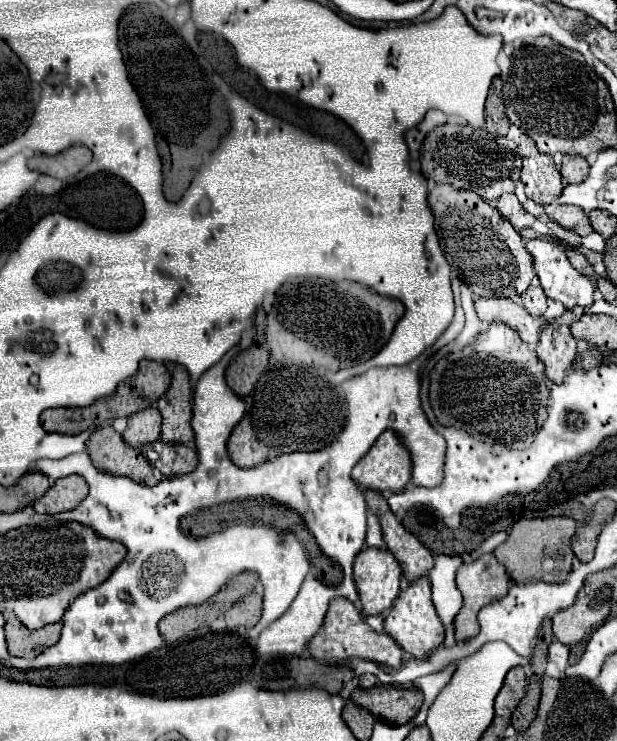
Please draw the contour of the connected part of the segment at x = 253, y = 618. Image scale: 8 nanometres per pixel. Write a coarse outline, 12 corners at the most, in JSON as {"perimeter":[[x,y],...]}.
{"perimeter":[[261,595],[239,599],[227,613],[227,627],[253,627],[261,617]]}

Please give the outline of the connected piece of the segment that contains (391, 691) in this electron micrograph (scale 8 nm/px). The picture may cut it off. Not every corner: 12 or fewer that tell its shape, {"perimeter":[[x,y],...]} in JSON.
{"perimeter":[[375,685],[353,701],[387,723],[403,725],[421,707],[419,689]]}

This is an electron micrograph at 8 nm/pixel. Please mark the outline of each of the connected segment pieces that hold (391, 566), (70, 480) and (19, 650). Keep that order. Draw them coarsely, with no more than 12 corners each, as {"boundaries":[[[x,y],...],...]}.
{"boundaries":[[[367,547],[353,579],[361,613],[379,615],[399,595],[391,551]],[[81,475],[57,479],[35,501],[37,513],[75,509],[87,497]],[[7,615],[11,655],[33,659],[59,641],[61,621],[31,631]]]}

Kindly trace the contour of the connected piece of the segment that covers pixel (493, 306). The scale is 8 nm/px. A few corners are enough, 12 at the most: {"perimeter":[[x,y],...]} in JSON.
{"perimeter":[[505,297],[475,301],[485,323],[507,323],[525,343],[537,343],[545,317],[531,317]]}

